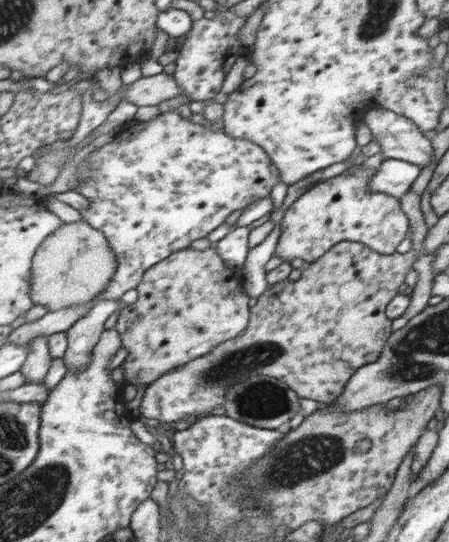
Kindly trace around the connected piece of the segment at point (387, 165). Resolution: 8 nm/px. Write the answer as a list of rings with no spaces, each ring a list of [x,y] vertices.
[[[384,159],[368,182],[368,190],[401,198],[403,192],[409,190],[420,169],[410,162]]]

